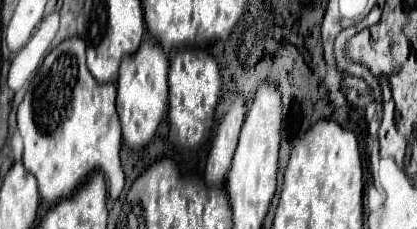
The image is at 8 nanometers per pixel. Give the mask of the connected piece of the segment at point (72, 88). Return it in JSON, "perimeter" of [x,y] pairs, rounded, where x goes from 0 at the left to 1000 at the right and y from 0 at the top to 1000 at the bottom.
{"perimeter":[[[165,166],[118,227],[41,480],[41,559],[55,594],[55,716],[89,777],[103,873],[137,882],[141,865],[165,856],[189,812],[189,795],[199,795],[228,742],[247,751],[266,865],[290,847],[300,769],[285,699],[290,533],[276,489],[276,367],[242,376],[237,358],[223,358],[223,332],[204,279],[204,183],[194,166]]]}

